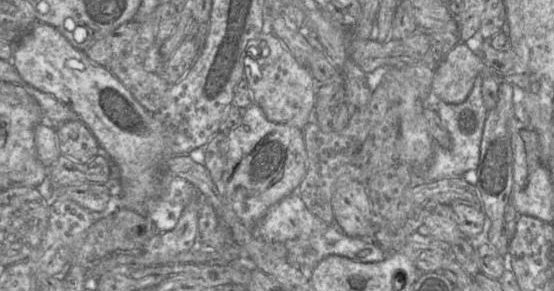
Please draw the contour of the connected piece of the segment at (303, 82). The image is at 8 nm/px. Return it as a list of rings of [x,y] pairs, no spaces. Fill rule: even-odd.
[[[265,26],[262,33],[248,45],[243,65],[244,79],[251,89],[252,100],[262,108],[270,121],[303,130],[314,118],[318,83],[309,70],[301,65]]]

